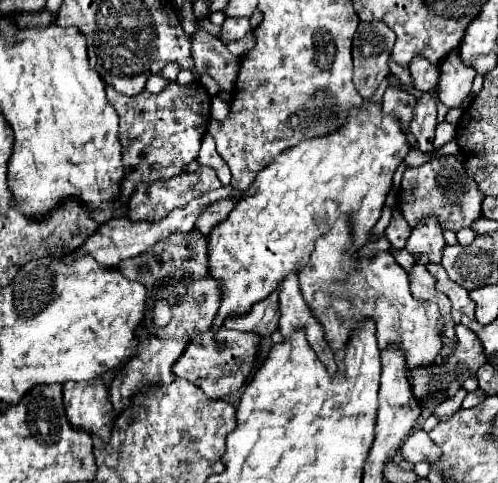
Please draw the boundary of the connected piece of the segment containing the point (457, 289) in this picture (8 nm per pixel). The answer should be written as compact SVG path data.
M427 264L427 270L437 278L437 290L449 296L453 304L451 316L455 324L461 322L461 316L475 316L475 306L473 306L473 300L469 298L469 292L463 286L457 286L453 280L449 280L441 264Z

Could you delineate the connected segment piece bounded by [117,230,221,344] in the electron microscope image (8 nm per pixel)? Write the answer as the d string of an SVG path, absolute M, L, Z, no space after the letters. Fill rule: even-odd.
M197 230L185 234L185 246L175 246L175 234L171 234L161 242L157 242L155 246L151 246L149 250L133 258L127 258L125 262L119 262L117 270L121 270L125 278L141 282L147 288L143 326L151 336L163 340L177 338L177 340L185 340L185 344L191 344L199 334L211 328L213 318L219 310L221 294L219 288L215 286L217 280L209 278L207 272L207 238L203 234L197 234ZM159 300L167 300L173 310L173 318L165 328L157 328L151 322L153 306Z

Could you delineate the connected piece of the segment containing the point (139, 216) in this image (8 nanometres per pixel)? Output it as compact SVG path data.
M199 166L199 169L193 173L181 173L175 178L169 178L169 180L159 180L159 182L151 182L151 184L137 184L137 188L135 188L135 192L131 194L131 200L129 200L127 216L131 220L155 222L155 220L161 220L169 210L173 210L177 206L183 206L194 198L219 187L221 187L221 182L215 170L209 166Z

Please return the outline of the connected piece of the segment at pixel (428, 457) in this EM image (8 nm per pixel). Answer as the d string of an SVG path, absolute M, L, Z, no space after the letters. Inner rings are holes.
M417 430L413 432L401 446L401 456L411 462L411 464L417 464L417 462L429 462L429 464L435 464L441 456L441 450L437 444L431 442L431 438L427 436L425 430Z

